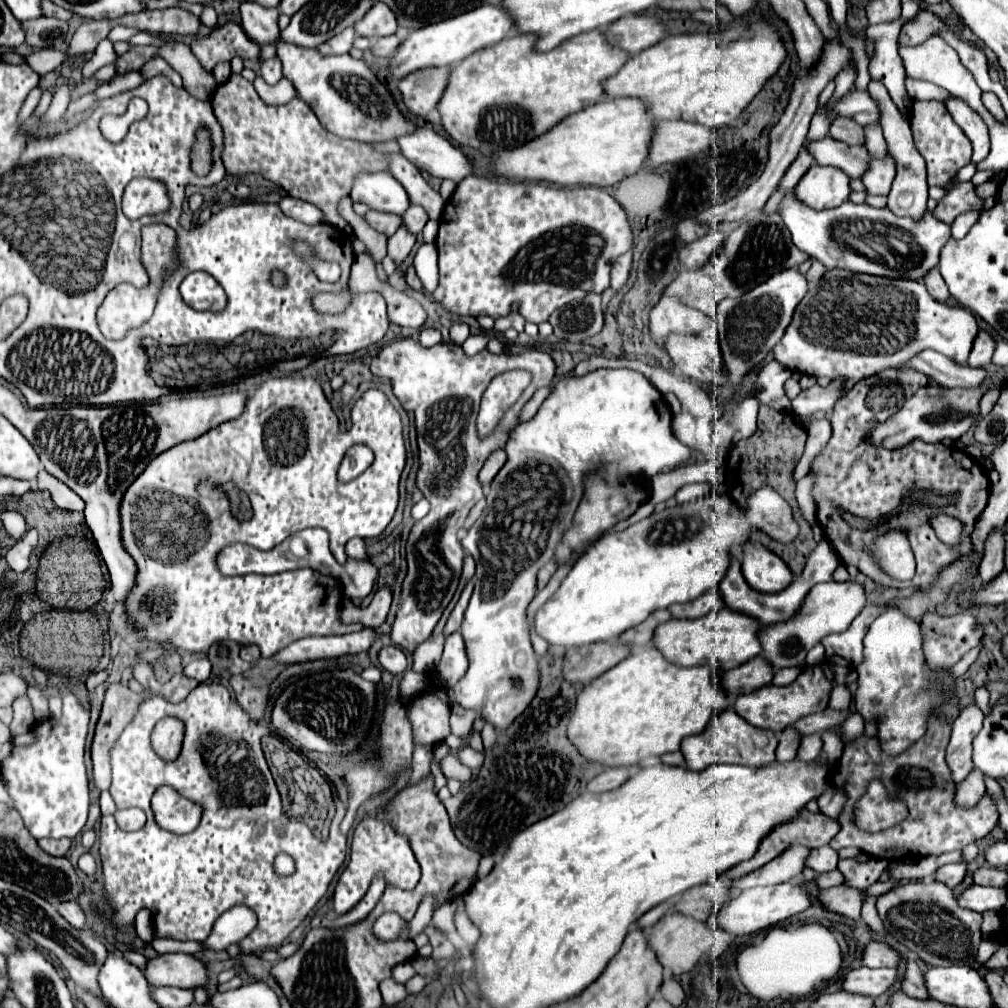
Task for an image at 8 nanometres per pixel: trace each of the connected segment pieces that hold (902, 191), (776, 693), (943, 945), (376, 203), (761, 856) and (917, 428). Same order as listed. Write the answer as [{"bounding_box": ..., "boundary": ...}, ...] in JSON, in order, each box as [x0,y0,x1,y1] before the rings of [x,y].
[{"bounding_box":[867,80,927,218],"boundary":[[[871,80],[867,92],[871,94],[871,98],[875,98],[879,102],[881,128],[883,128],[883,134],[885,134],[885,140],[887,140],[887,148],[893,154],[893,158],[897,160],[897,176],[893,180],[887,206],[899,216],[921,218],[923,212],[927,210],[927,174],[925,174],[923,156],[919,156],[919,150],[913,144],[909,122],[903,122],[903,114],[899,114],[899,110],[895,110],[895,104],[891,102],[891,96],[887,94],[887,88],[881,82]]]},{"bounding_box":[733,666,831,732],"boundary":[[[807,666],[799,674],[799,678],[787,686],[767,684],[767,686],[761,686],[759,690],[749,692],[749,694],[739,694],[733,708],[749,724],[763,728],[763,730],[781,732],[787,726],[795,724],[799,718],[825,710],[827,702],[829,702],[829,692],[831,692],[831,682],[825,678],[823,670],[819,666]]]},{"bounding_box":[877,882,981,966],"boundary":[[[941,882],[899,884],[877,898],[877,912],[889,934],[909,952],[931,966],[977,966],[975,956],[981,940],[981,914],[961,908],[951,888]]]},{"bounding_box":[351,172,411,214],"boundary":[[[389,172],[359,174],[351,190],[353,202],[363,202],[371,210],[383,210],[389,214],[405,214],[411,204],[403,186]]]},{"bounding_box":[723,810,839,882],"boundary":[[[803,810],[803,814],[799,814],[795,820],[791,820],[791,822],[787,822],[787,824],[781,824],[781,826],[777,826],[763,842],[761,842],[761,846],[759,846],[759,850],[757,850],[757,854],[751,858],[751,860],[747,860],[747,862],[741,862],[739,866],[735,866],[735,868],[731,868],[731,870],[727,870],[725,874],[723,874],[723,880],[727,882],[729,878],[733,880],[733,878],[739,878],[739,876],[743,876],[743,874],[749,874],[749,872],[753,872],[753,870],[757,870],[757,868],[761,868],[761,866],[765,866],[767,862],[771,862],[773,858],[777,858],[779,854],[783,854],[789,846],[793,846],[793,844],[799,844],[799,846],[805,846],[805,848],[819,848],[819,846],[825,846],[825,844],[829,844],[831,842],[831,838],[839,832],[839,822],[837,820],[833,820],[833,818],[829,818],[829,816],[825,816],[825,814],[811,814],[809,810]]]},{"bounding_box":[865,388,985,450],"boundary":[[[935,388],[935,394],[939,394],[939,402],[935,402],[931,396],[917,396],[913,394],[899,412],[895,412],[885,422],[879,422],[873,426],[869,436],[865,438],[875,448],[887,448],[897,450],[907,444],[911,444],[915,438],[935,444],[945,438],[957,440],[961,434],[965,434],[975,420],[979,418],[979,398],[985,390],[947,390],[947,388]]]}]

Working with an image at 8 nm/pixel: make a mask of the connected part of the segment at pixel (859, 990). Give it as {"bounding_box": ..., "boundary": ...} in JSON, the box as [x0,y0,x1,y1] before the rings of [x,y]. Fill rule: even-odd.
{"bounding_box":[843,968,897,996],"boundary":[[[853,968],[847,972],[847,976],[843,978],[843,990],[845,992],[853,992],[853,994],[861,994],[861,996],[879,996],[883,992],[887,992],[887,988],[891,986],[891,982],[897,980],[897,970],[895,968]]]}

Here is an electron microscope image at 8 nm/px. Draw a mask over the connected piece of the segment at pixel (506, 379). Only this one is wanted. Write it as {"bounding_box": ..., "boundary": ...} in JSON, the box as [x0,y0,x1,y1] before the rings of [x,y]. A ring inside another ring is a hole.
{"bounding_box":[477,370,531,436],"boundary":[[[511,370],[491,380],[483,394],[481,410],[477,416],[477,428],[481,436],[487,436],[499,424],[501,416],[521,396],[529,382],[531,374],[525,370]]]}

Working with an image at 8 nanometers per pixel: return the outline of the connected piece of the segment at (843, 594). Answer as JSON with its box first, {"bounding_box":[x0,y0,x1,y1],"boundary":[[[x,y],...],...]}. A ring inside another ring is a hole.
{"bounding_box":[759,580,865,670],"boundary":[[[831,580],[825,584],[817,584],[805,596],[795,616],[791,616],[785,622],[767,624],[767,630],[763,630],[763,638],[759,638],[759,642],[763,642],[763,654],[759,656],[763,656],[773,666],[773,670],[789,668],[789,666],[803,666],[807,652],[815,644],[819,644],[825,636],[847,630],[849,624],[855,620],[855,616],[863,610],[863,606],[865,606],[865,592],[853,580],[847,580],[847,582]]]}

